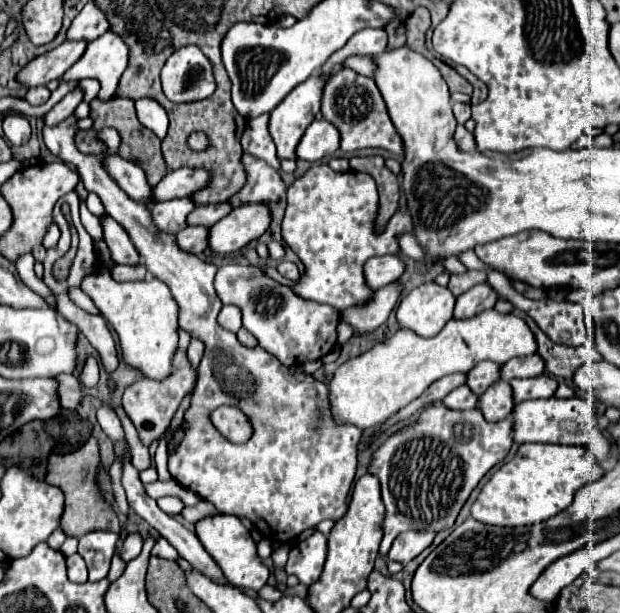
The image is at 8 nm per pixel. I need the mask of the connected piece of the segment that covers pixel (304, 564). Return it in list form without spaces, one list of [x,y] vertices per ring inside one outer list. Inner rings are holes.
[[[317,531],[305,541],[293,545],[293,549],[289,551],[289,561],[285,565],[285,571],[287,575],[295,575],[299,583],[309,587],[319,579],[325,555],[327,555],[327,539],[323,533]]]

